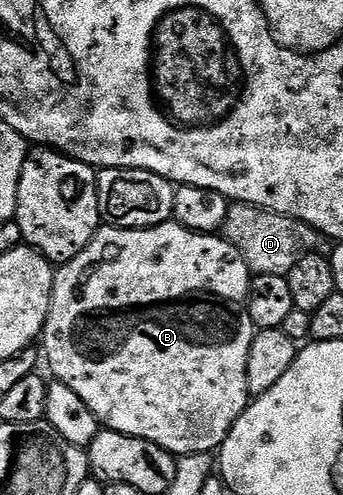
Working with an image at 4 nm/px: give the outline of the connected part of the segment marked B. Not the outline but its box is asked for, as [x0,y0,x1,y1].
[41,220,257,458]

